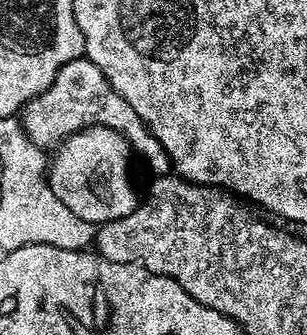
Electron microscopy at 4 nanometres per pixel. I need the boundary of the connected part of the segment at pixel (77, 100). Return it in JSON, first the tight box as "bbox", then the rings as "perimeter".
{"bbox":[21,56,169,174],"perimeter":[[[86,56],[65,63],[65,67],[57,71],[53,83],[49,83],[49,87],[41,91],[41,95],[37,95],[29,104],[23,106],[21,124],[30,141],[44,151],[58,146],[63,138],[71,137],[83,129],[89,129],[93,125],[104,125],[117,130],[127,140],[128,146],[134,152],[136,149],[156,169],[156,174],[166,174],[169,169],[163,144],[151,134],[151,130],[137,115],[137,111],[133,111],[133,107],[107,82],[101,67],[88,61]]]}

